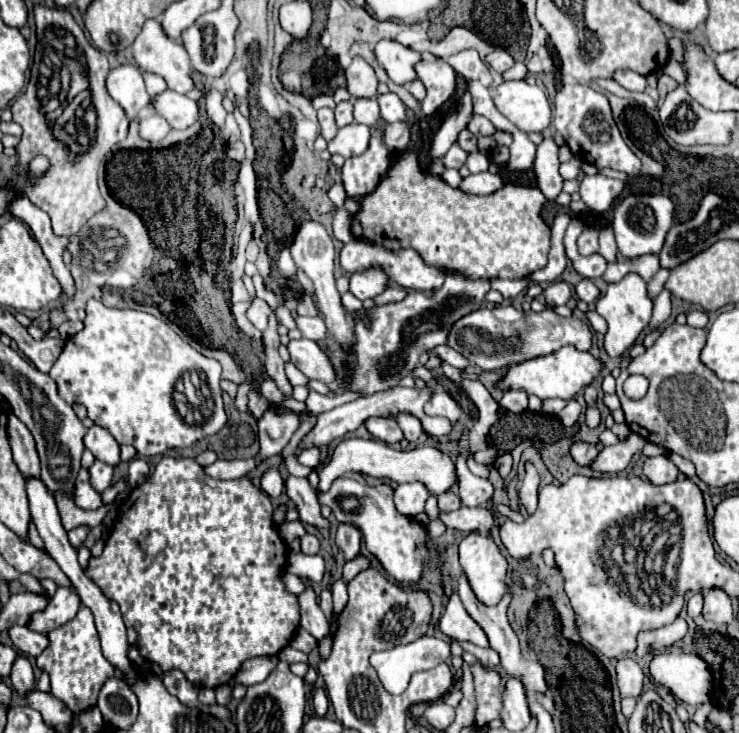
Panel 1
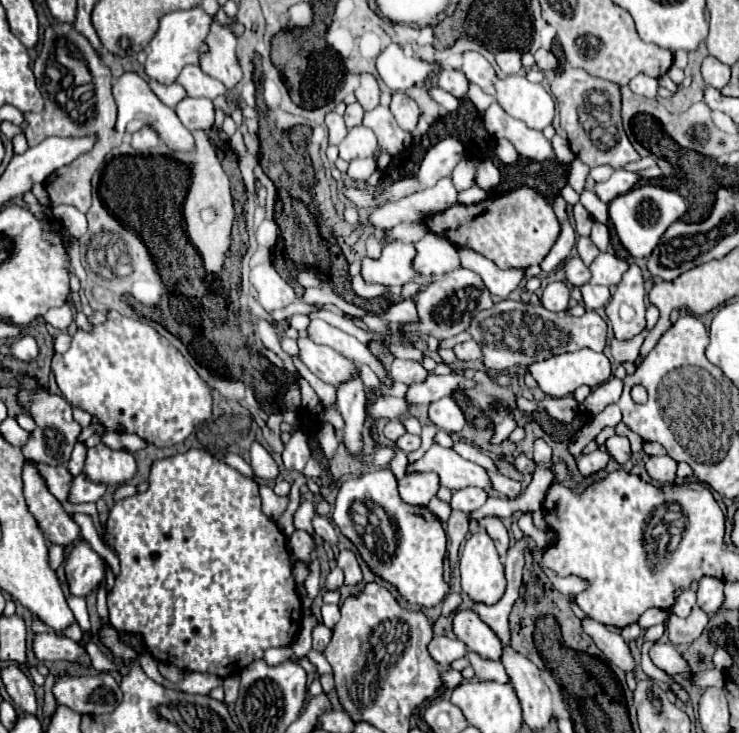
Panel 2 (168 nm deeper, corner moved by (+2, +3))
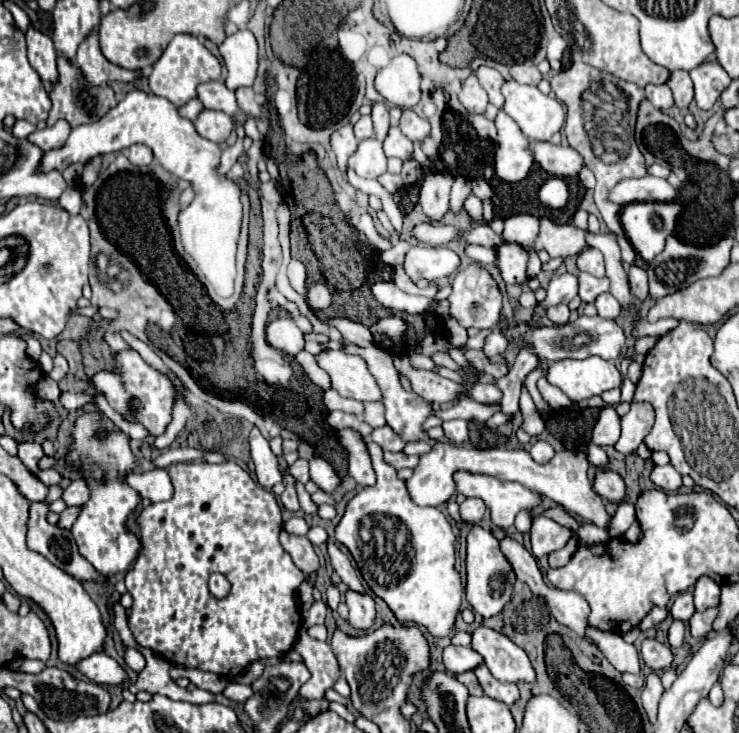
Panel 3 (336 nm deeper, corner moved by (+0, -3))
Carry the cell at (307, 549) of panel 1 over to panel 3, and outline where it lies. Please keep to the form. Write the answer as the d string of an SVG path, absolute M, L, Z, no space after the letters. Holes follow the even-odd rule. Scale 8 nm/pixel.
M282 522L282 528L280 528L280 542L284 546L286 552L290 552L294 564L308 576L312 572L316 572L320 568L318 564L318 556L310 544L308 538L304 536L294 536L294 534L288 534L284 530L284 522Z

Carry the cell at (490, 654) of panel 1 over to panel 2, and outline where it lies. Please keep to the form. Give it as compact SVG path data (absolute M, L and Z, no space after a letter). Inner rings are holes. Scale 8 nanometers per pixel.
M472 650L468 652L468 660L476 672L476 678L480 680L494 680L494 682L508 682L508 674L502 666L502 662L494 662L488 658L478 658Z

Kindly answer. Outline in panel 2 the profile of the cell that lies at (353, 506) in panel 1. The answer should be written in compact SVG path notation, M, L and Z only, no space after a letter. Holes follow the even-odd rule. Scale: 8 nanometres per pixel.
M388 468L374 470L356 480L346 480L336 494L332 520L358 548L370 570L394 584L404 600L414 606L436 606L444 600L450 586L442 578L442 564L446 558L442 522L428 508L402 502L396 490L396 478Z

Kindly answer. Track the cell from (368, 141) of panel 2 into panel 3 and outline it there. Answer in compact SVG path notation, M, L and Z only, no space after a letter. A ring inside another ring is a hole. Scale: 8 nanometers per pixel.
M376 138L362 140L358 152L348 160L348 166L362 178L376 180L386 172L386 156L382 150L382 142Z

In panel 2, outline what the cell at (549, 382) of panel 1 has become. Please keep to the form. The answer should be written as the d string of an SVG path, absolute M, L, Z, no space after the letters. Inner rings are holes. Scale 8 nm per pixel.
M582 348L582 350L576 350L576 352L566 352L566 354L558 354L558 356L552 356L548 360L542 360L542 362L534 362L532 366L528 366L528 372L534 376L534 380L538 382L538 388L552 396L552 398L562 398L562 396L568 396L572 394L578 386L586 384L590 388L606 382L610 376L612 376L612 370L610 370L610 360L602 354L602 352L594 352L590 348Z

